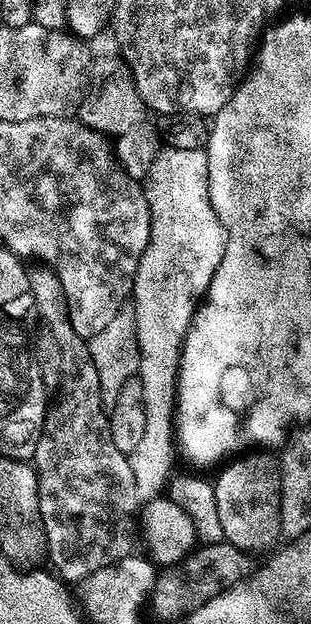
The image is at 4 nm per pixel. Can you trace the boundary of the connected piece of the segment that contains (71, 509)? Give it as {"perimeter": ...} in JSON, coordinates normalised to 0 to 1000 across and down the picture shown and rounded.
{"perimeter":[[[122,428],[93,439],[96,471],[109,474],[109,495],[138,508],[145,526],[180,540],[203,566],[199,611],[180,625],[186,644],[170,644],[151,660],[148,678],[122,700],[103,744],[122,758],[122,792],[129,793],[129,832],[141,838],[148,859],[148,889],[158,904],[174,904],[170,917],[203,933],[257,934],[296,915],[322,909],[373,904],[386,896],[434,885],[437,824],[450,804],[437,793],[437,768],[424,768],[424,748],[408,728],[360,710],[354,670],[334,654],[328,633],[315,620],[315,596],[289,575],[283,553],[267,542],[244,537],[212,502],[212,474],[199,470],[193,447],[158,428]]]}

